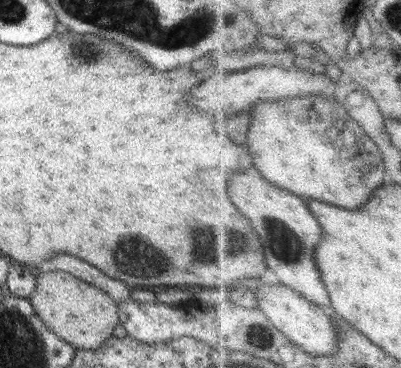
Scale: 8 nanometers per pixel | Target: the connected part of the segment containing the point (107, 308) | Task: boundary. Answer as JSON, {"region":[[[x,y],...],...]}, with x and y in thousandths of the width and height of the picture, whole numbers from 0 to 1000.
{"region":[[[157,736],[97,739],[87,791],[67,813],[112,886],[187,951],[252,948],[299,880],[294,826],[272,802]]]}

